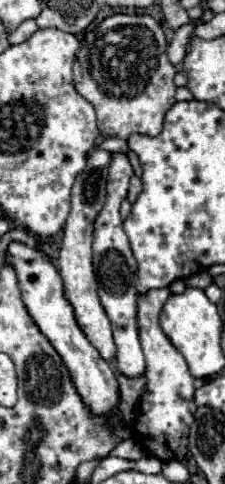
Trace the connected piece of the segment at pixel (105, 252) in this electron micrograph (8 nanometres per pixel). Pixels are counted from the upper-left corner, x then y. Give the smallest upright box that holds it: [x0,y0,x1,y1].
[92,154,146,378]

